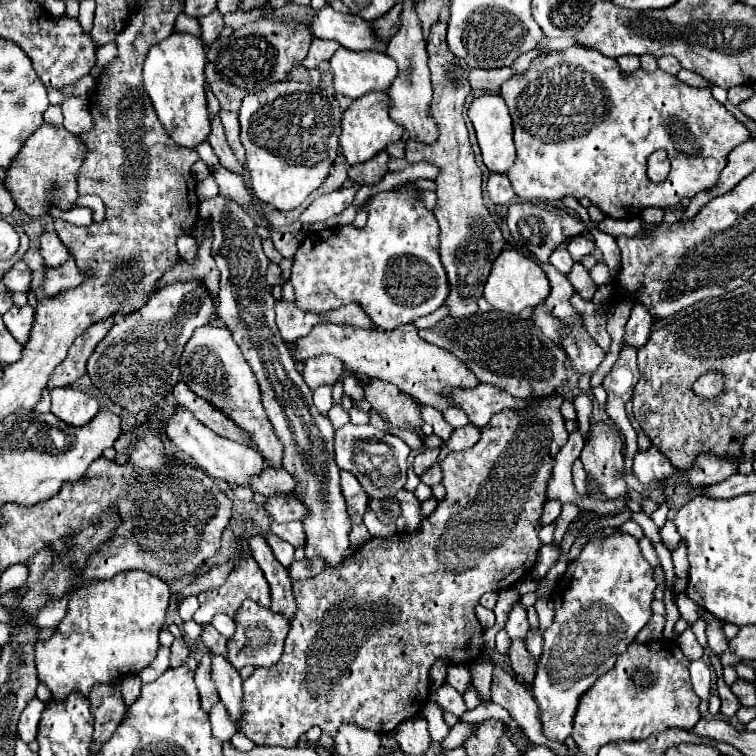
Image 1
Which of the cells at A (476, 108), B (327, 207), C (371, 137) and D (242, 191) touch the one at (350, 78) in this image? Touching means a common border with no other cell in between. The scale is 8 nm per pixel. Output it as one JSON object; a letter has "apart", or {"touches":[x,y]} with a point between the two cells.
{"A":"apart","B":"apart","C":{"touches":[370,92]},"D":"apart"}

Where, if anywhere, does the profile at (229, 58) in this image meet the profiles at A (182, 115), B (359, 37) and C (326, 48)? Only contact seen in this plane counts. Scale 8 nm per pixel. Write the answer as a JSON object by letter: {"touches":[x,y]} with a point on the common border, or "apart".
{"A":{"touches":[205,65]},"B":{"touches":[309,30]},"C":{"touches":[307,51]}}

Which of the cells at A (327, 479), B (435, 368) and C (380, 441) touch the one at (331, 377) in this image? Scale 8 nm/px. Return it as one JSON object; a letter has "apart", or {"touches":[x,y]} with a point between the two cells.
{"A":{"touches":[306,382]},"B":{"touches":[326,354]},"C":"apart"}

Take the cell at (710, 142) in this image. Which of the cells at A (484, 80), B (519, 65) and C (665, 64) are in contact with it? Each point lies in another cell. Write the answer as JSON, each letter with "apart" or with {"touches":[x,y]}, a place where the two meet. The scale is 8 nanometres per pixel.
{"A":{"touches":[504,82]},"B":{"touches":[528,66]},"C":{"touches":[665,71]}}

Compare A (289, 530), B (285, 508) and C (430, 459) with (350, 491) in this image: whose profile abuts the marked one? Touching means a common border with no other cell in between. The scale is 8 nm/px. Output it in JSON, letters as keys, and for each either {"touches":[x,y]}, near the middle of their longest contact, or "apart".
{"A":"apart","B":"apart","C":"apart"}

